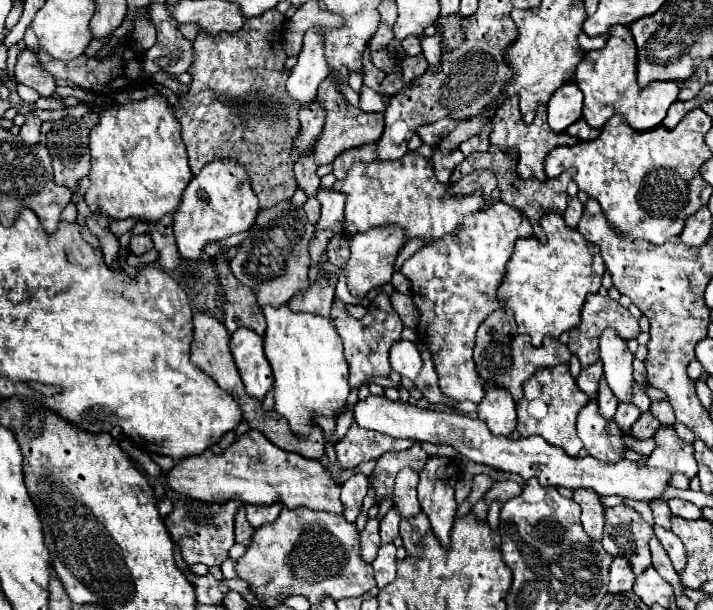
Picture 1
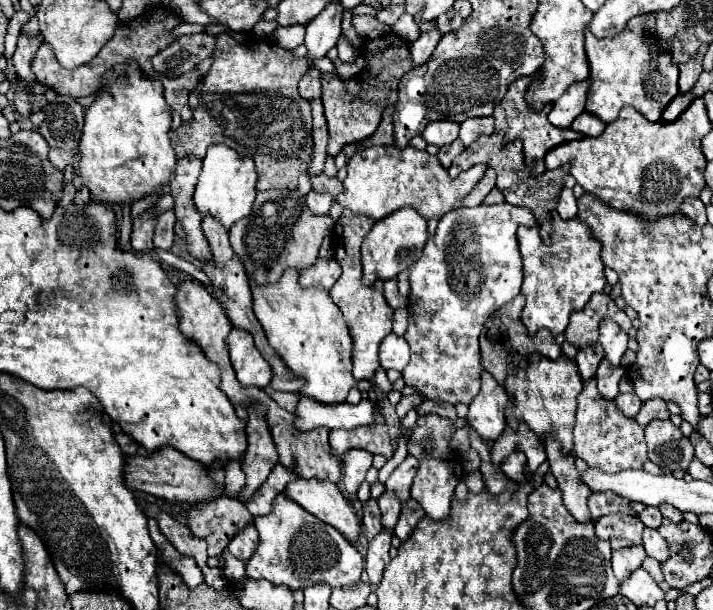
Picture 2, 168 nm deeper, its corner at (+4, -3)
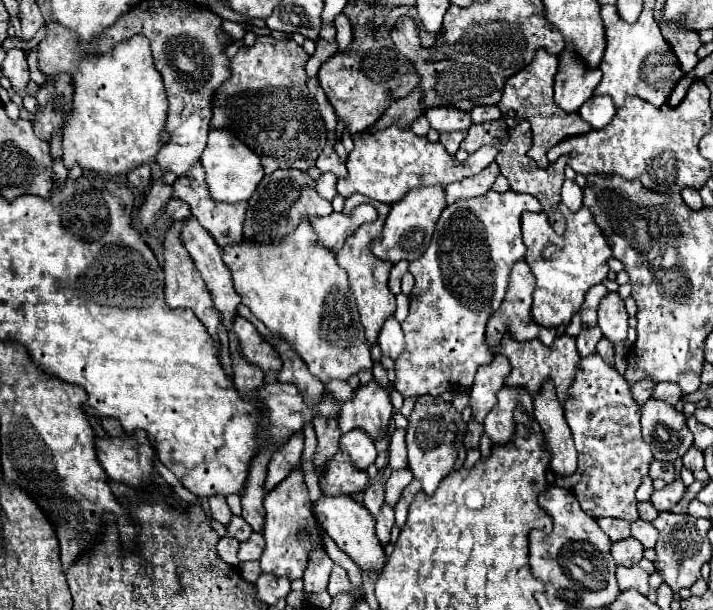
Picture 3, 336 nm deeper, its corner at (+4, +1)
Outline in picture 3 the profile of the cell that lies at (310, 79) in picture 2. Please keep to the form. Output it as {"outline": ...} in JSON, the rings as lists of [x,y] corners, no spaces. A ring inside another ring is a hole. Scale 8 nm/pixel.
{"outline":[[[320,40],[318,46],[316,46],[314,56],[310,56],[310,60],[306,62],[306,74],[308,74],[308,78],[314,78],[314,76],[318,74],[318,68],[320,68],[328,58],[332,58],[336,52],[338,52],[338,50],[336,50],[336,44],[330,44],[330,42],[326,42],[326,40]]]}

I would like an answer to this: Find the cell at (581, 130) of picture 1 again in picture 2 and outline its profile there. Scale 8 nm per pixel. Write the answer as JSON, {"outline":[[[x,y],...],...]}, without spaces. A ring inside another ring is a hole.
{"outline":[[[582,112],[582,114],[572,122],[572,128],[574,128],[576,132],[582,132],[584,136],[600,136],[600,134],[604,132],[606,124],[604,124],[598,116],[594,116],[594,114],[590,114],[590,112]]]}

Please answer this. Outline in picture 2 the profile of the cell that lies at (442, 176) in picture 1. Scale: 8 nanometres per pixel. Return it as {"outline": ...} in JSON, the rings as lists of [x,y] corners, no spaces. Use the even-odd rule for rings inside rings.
{"outline":[[[454,140],[450,146],[444,146],[444,148],[440,148],[440,152],[438,152],[438,158],[440,158],[440,162],[442,162],[442,166],[444,168],[448,168],[450,164],[452,164],[452,160],[460,154],[464,150],[464,144],[460,142],[460,140]]]}

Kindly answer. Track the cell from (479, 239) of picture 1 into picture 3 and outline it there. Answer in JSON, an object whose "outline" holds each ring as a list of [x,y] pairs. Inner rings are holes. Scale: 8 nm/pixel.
{"outline":[[[490,190],[480,198],[460,200],[442,210],[428,250],[418,260],[410,262],[410,272],[416,284],[410,294],[408,318],[402,322],[406,350],[398,356],[398,360],[394,360],[396,368],[394,388],[404,398],[424,396],[424,394],[440,396],[444,392],[454,392],[454,394],[468,392],[472,388],[478,366],[488,364],[494,358],[494,354],[486,346],[484,328],[488,318],[500,308],[506,296],[512,266],[520,262],[526,254],[526,246],[520,234],[522,212],[542,212],[542,206],[530,194],[518,194],[512,190],[504,194]],[[452,226],[456,226],[456,230],[460,232],[460,238],[454,238]]]}

